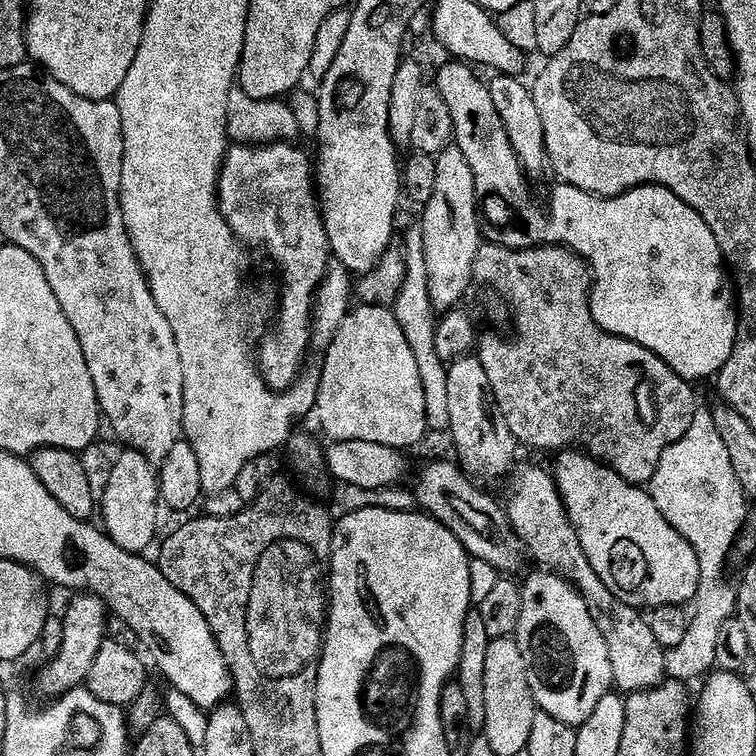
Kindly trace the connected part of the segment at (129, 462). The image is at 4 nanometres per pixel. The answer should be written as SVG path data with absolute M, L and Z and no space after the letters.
M124 450L120 457L115 457L110 486L106 486L102 501L102 516L103 512L103 531L115 544L122 546L122 550L144 554L152 543L157 543L156 527L160 524L160 512L162 513L160 482L157 469L141 452Z

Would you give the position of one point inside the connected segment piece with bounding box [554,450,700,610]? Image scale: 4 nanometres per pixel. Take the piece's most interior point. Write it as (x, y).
(642, 561)

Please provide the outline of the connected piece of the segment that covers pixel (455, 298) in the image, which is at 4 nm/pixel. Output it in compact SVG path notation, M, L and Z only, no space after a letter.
M449 146L445 152L441 152L436 157L436 165L438 166L438 174L434 185L434 194L430 197L430 202L423 205L424 221L419 221L418 226L422 230L422 246L426 250L426 278L430 288L430 302L437 313L447 314L457 307L459 300L463 301L468 294L468 287L472 284L472 275L474 274L474 266L482 255L482 225L480 222L480 214L476 211L476 191L474 190L474 174L470 174L470 166L466 166L466 158L462 158L462 150L458 150L455 146Z

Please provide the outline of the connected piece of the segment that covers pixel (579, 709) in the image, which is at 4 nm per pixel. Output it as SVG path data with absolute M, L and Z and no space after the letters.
M540 570L537 576L532 576L528 581L523 582L521 591L521 620L518 622L514 638L526 658L528 681L530 682L530 690L536 699L537 709L546 714L550 714L554 718L558 718L558 722L579 726L586 722L586 718L590 718L590 714L594 714L594 706L598 706L598 702L602 702L602 698L613 691L614 685L612 682L612 667L610 666L610 650L604 637L605 629L603 627L599 628L599 626L596 625L596 620L592 617L592 612L588 609L587 602L584 601L562 577L556 575L560 574L553 574L548 570Z

